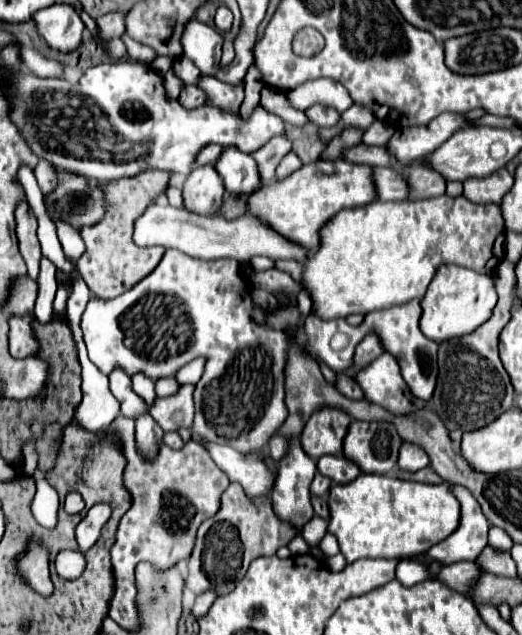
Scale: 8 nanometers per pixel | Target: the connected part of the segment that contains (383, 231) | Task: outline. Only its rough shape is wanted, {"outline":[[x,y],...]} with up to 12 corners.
{"outline":[[372,201],[320,229],[312,313],[422,299],[504,261],[500,205]]}

